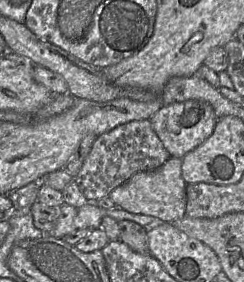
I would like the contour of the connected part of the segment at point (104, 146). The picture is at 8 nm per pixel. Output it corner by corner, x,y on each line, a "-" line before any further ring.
134,120
97,136
74,180
87,201
94,202
97,199
108,197
116,187
125,183
135,173
155,170
170,157
169,152
153,130
150,120

